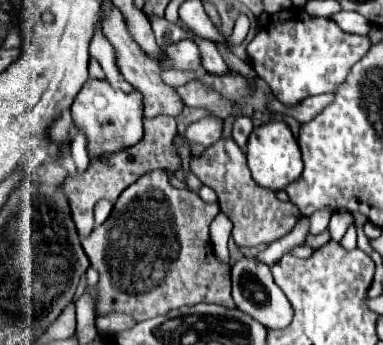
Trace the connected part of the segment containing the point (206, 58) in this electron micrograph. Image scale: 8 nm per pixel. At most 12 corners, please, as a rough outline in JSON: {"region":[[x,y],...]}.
{"region":[[185,32],[201,52],[201,66],[223,76],[227,66],[211,40]]}

